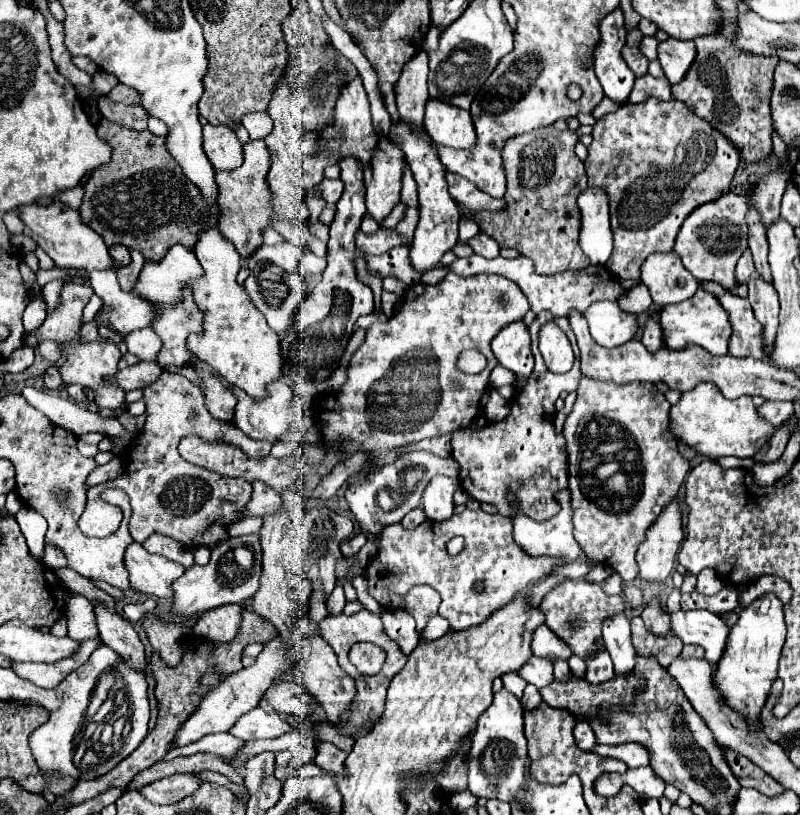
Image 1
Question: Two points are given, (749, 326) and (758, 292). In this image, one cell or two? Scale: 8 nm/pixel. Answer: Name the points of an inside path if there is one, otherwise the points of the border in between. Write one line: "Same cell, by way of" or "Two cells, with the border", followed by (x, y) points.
Two cells, with the border (746, 299), (749, 300), (754, 316), (761, 322), (764, 329), (766, 341), (765, 359)

